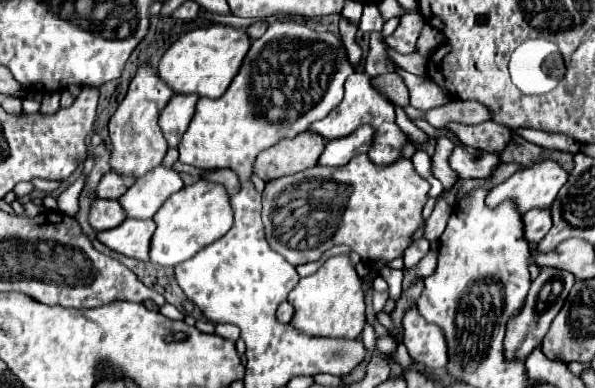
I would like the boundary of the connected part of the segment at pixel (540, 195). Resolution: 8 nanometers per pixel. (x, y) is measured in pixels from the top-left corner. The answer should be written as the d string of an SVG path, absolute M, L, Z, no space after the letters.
M541 161L533 167L519 169L505 183L493 187L485 199L487 207L513 201L519 213L529 209L549 209L559 189L565 185L567 173L555 161Z

